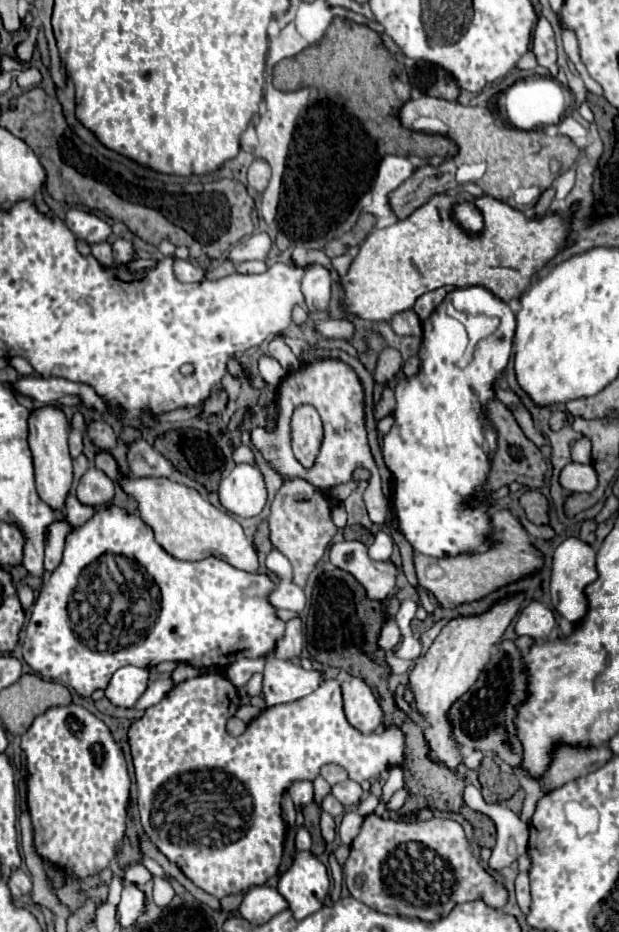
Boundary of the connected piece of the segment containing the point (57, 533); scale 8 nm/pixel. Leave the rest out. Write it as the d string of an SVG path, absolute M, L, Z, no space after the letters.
M66 518L52 522L46 528L46 556L44 556L44 570L46 572L52 572L60 564L62 552L64 552L64 538L66 538L68 530L70 530L70 524Z

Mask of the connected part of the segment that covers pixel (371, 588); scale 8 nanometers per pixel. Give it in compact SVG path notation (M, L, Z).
M336 542L330 546L330 562L350 572L368 592L372 600L384 600L398 576L398 568L392 562L374 562L368 556L368 546L362 542Z

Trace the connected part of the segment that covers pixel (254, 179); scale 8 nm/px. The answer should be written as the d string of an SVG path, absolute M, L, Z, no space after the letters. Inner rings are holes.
M256 158L248 168L248 184L256 192L262 192L268 186L268 180L270 180L270 164L262 158Z

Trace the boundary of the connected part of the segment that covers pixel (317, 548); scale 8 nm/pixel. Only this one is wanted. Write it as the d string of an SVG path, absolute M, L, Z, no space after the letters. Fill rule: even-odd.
M290 478L286 480L270 508L270 542L276 550L280 550L294 568L294 584L304 588L308 576L324 556L326 548L332 544L334 534L338 528L332 522L332 502L328 494L314 484L306 482L304 478Z

